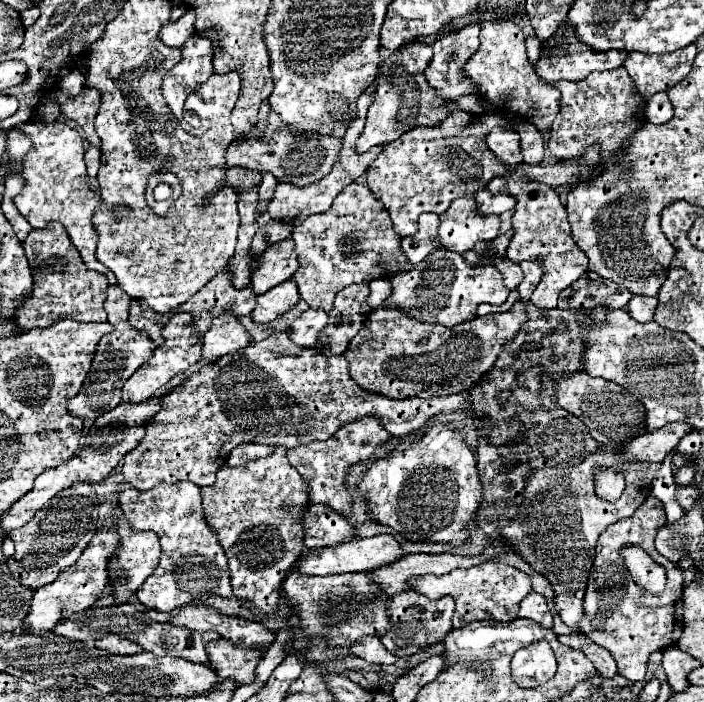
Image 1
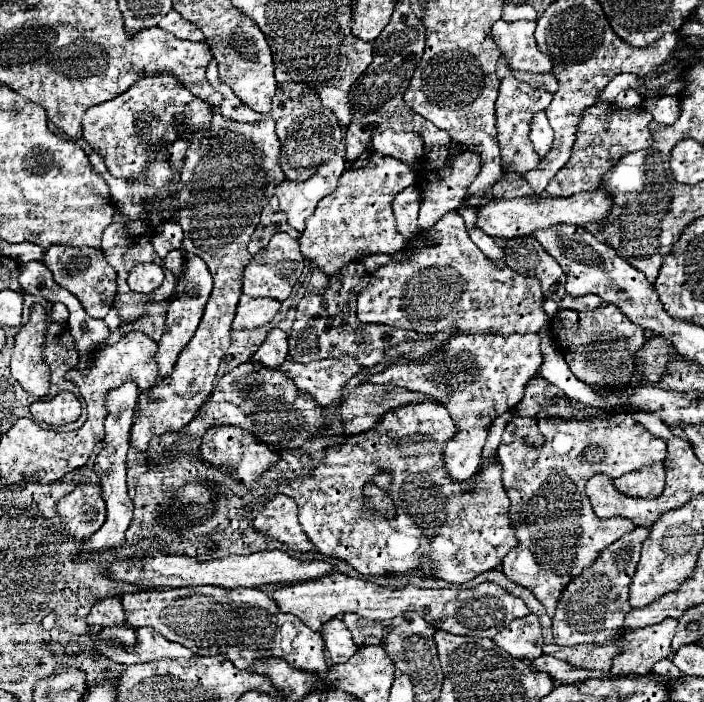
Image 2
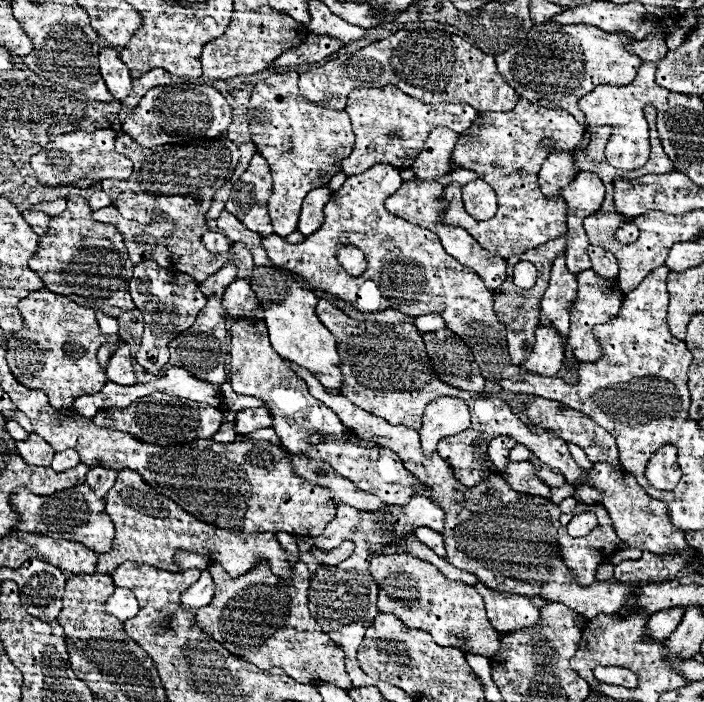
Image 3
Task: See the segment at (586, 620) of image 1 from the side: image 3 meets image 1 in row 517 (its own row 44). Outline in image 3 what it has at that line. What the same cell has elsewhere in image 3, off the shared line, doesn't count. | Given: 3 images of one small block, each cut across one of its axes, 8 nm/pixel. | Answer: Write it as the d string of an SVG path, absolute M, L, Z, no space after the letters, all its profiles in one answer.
M658 32L658 36L648 36L646 40L634 40L628 48L636 52L636 56L640 56L644 62L658 62L668 52L662 32Z

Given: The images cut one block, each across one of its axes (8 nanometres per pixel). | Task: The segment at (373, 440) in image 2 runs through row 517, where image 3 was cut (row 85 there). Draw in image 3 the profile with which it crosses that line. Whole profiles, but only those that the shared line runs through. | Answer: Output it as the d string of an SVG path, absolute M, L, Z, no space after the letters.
M398 30L354 54L342 54L322 68L300 74L302 96L312 104L330 110L344 110L348 94L354 88L370 88L370 84L394 84L424 104L470 104L478 112L504 112L504 108L518 102L518 94L496 70L494 56L484 54L474 44L444 30Z

